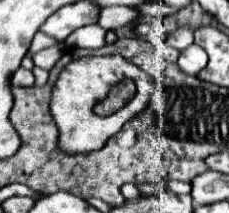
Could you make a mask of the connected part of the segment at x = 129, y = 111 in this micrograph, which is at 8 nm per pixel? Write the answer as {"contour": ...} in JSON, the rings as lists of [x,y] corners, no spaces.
{"contour":[[[82,60],[78,62],[70,62],[58,76],[56,88],[52,90],[52,102],[50,102],[50,114],[60,130],[60,148],[68,154],[80,154],[80,152],[92,152],[98,150],[106,144],[106,140],[110,136],[114,136],[130,118],[134,118],[138,112],[142,112],[142,108],[146,108],[146,104],[150,102],[150,96],[154,92],[154,80],[148,74],[136,72],[134,74],[134,82],[136,82],[136,96],[118,112],[110,114],[110,116],[96,116],[92,112],[92,102],[88,102],[88,84],[96,84],[98,78],[104,78],[104,70],[96,70],[92,72],[92,68],[82,70],[82,66],[78,66]]]}

